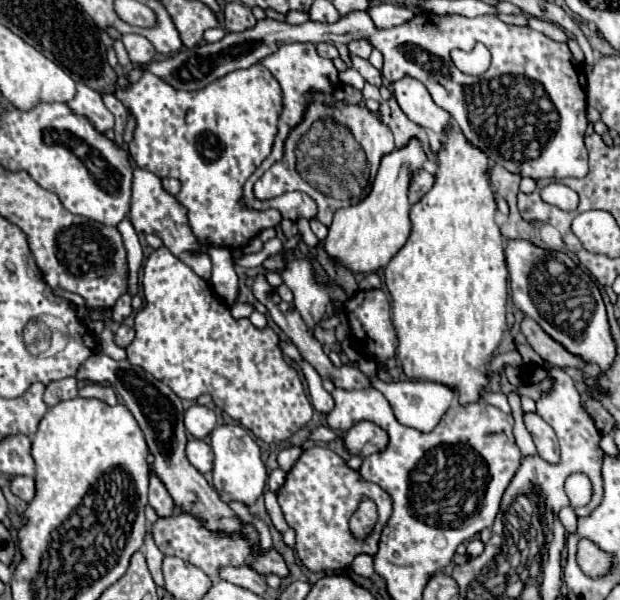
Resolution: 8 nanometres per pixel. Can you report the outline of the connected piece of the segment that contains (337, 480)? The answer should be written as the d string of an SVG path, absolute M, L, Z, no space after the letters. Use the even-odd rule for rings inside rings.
M325 446L305 448L295 466L289 470L283 488L277 492L281 510L287 524L297 532L297 554L301 562L313 570L335 570L345 568L361 552L375 554L379 532L391 516L391 498L377 484L363 484L359 472L345 466L343 458ZM363 498L371 498L377 506L377 522L371 534L357 538L349 530L349 518L359 508Z

